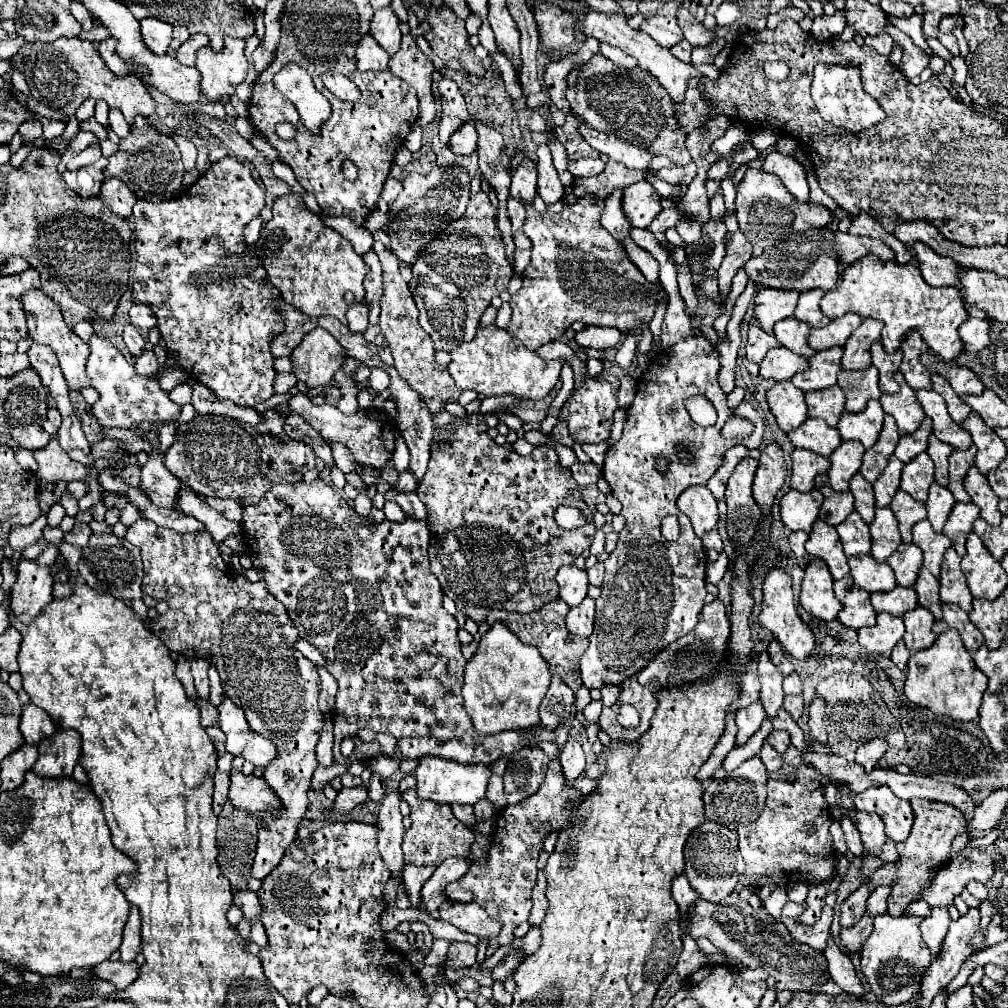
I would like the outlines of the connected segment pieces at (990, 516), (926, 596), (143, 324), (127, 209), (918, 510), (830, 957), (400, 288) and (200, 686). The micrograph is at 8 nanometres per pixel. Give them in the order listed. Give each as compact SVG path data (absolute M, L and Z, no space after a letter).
M972 466L964 478L964 488L968 492L968 496L972 498L972 502L980 508L980 518L984 518L988 524L998 526L1000 524L1000 510L998 510L998 496L994 494L994 490L990 488L986 476L982 472L978 472L976 466Z
M920 568L918 580L914 584L914 590L918 592L918 604L928 608L936 620L942 620L942 608L940 608L940 598L938 598L938 588L940 582L934 578L926 568Z
M132 304L130 308L130 324L136 328L144 328L144 330L152 330L156 326L154 314L148 306L140 306L140 304Z
M106 178L100 190L100 198L112 208L112 212L118 212L122 218L128 218L132 214L132 206L136 204L134 192L118 178Z
M898 490L890 508L896 514L896 520L900 524L900 534L902 534L902 542L910 544L912 542L912 526L920 520L926 518L926 508L922 502L916 502L910 494Z
M830 938L828 946L826 946L826 960L828 960L828 972L832 976L832 980L846 992L852 996L864 996L864 986L858 980L856 972L854 972L854 964L852 960L836 946L836 942Z
M374 242L372 250L378 254L380 264L382 264L384 294L380 298L379 325L386 342L390 344L390 350L392 350L392 356L394 356L394 368L398 370L402 380L406 380L410 384L410 388L420 394L420 398L428 406L430 414L442 412L444 402L446 400L456 402L456 398L462 390L456 388L452 376L448 374L448 368L434 362L432 338L418 324L418 308L416 308L414 298L408 290L408 284L402 280L402 276L398 272L398 258L382 242Z
M196 658L192 660L192 676L194 676L194 686L196 692L202 700L208 700L210 696L210 686L208 686L208 660Z

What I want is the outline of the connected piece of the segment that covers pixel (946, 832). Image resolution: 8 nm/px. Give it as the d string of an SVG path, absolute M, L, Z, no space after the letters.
M910 800L916 822L912 826L910 836L904 842L896 844L896 850L900 854L900 860L896 864L884 864L880 866L868 880L868 888L874 890L876 886L892 886L890 892L890 902L888 902L888 912L890 916L900 916L906 912L908 904L916 902L922 898L922 890L928 888L936 876L936 872L942 868L952 858L952 840L966 832L966 818L964 814L942 802L930 802L930 800Z

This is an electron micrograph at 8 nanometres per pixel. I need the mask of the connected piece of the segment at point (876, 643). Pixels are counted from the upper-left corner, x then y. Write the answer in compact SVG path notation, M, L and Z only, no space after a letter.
M878 614L876 626L864 628L864 648L868 652L890 654L896 642L904 636L904 622L900 616Z

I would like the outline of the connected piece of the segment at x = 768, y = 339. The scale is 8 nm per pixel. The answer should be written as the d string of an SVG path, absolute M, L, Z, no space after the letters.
M750 326L750 332L748 332L748 342L746 342L746 358L750 362L762 362L762 358L766 356L766 352L770 348L776 348L780 346L780 342L772 336L772 334L766 334L762 332L758 326Z

